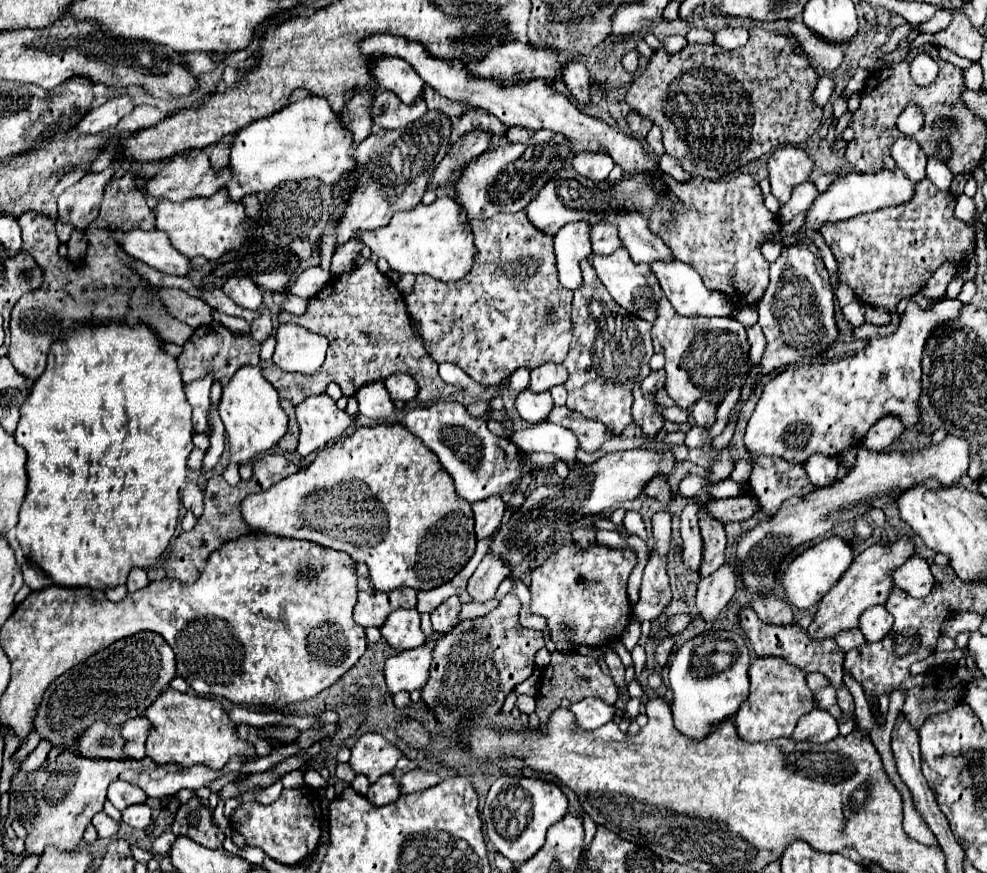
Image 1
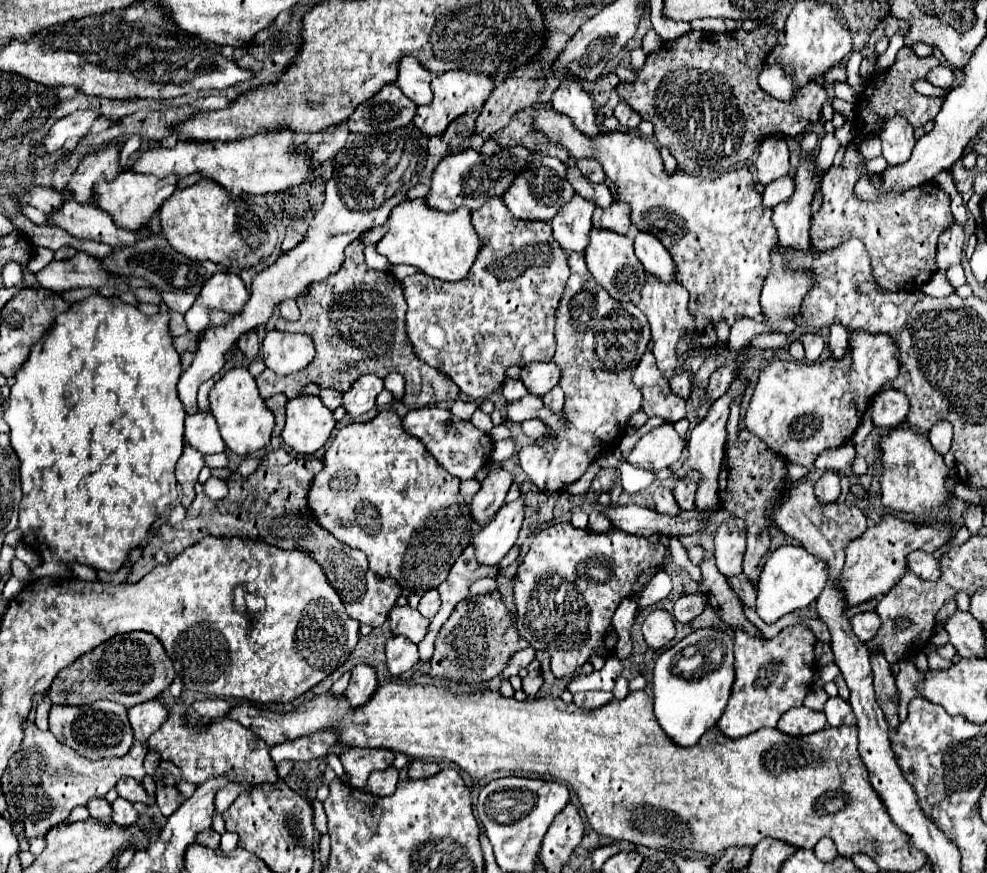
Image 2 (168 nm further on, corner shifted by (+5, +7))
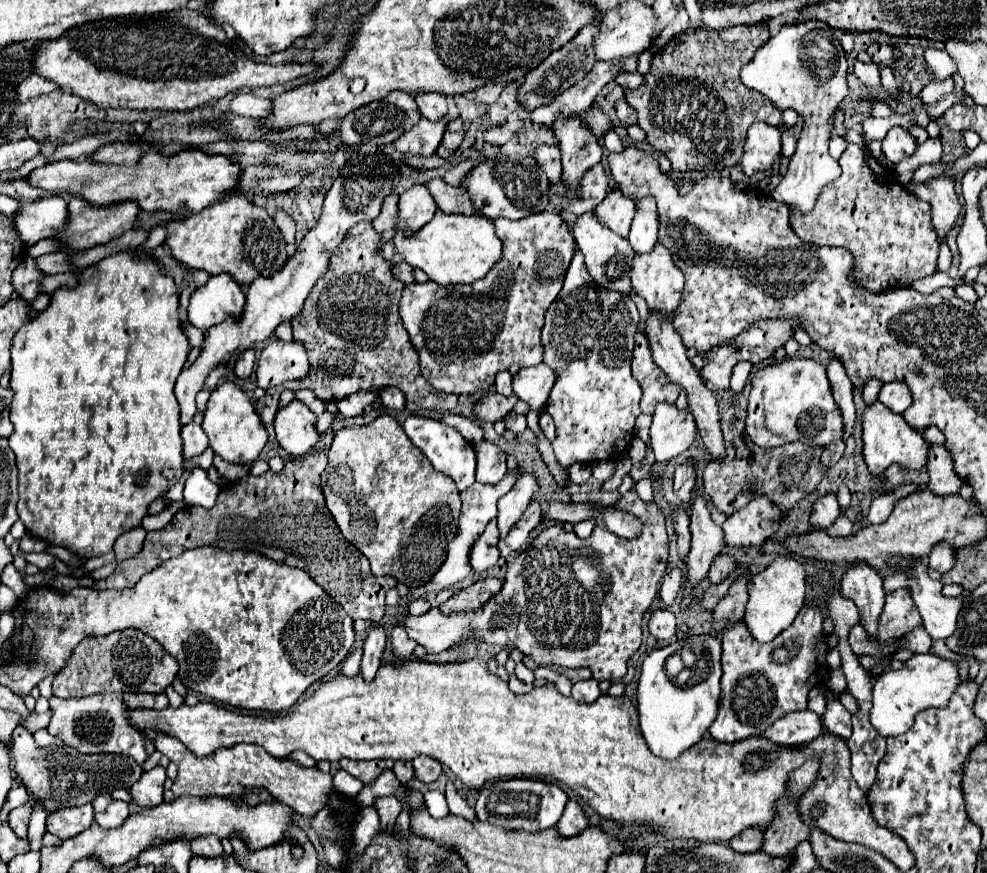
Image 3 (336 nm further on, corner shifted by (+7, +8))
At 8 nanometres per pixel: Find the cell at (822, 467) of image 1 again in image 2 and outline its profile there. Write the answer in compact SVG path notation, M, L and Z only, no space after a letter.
M826 471L814 485L814 493L822 503L832 503L840 495L840 477L834 471Z

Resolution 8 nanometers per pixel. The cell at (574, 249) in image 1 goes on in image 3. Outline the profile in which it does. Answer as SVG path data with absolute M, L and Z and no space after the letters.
M578 116L570 120L560 118L554 124L554 136L560 140L562 166L564 166L562 178L574 190L584 172L592 164L600 162L602 148L596 136L578 120Z

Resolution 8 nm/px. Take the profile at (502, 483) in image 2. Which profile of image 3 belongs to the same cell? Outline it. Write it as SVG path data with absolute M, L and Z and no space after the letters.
M480 440L474 444L476 452L476 480L496 484L506 474L506 454L492 442Z

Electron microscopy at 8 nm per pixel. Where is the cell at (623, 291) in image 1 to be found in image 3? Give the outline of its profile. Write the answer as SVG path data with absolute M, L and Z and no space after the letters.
M586 212L582 216L578 216L572 234L576 238L578 250L584 254L586 260L586 268L590 272L590 276L594 278L596 284L602 284L604 288L616 290L624 296L628 296L630 290L630 270L632 270L632 258L634 258L634 250L630 248L630 242L614 232L610 232L596 216L594 212Z

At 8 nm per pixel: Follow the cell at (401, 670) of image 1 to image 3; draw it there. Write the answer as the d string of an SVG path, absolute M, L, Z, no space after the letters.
M396 626L392 630L390 642L392 642L392 648L394 648L394 656L398 660L408 660L412 656L414 648L416 648L416 640L412 640L402 626Z

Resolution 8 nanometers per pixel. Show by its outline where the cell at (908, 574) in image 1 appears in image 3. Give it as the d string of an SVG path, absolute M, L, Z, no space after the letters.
M938 542L932 548L928 560L930 560L930 568L934 568L938 572L948 572L954 566L954 548L950 548L948 544Z

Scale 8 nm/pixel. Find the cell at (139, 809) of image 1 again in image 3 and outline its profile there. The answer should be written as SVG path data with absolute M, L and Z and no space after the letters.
M114 800L114 802L106 808L106 812L94 816L94 822L96 822L100 828L112 830L112 828L122 826L128 814L130 814L130 812L128 812L128 804L122 802L122 800Z

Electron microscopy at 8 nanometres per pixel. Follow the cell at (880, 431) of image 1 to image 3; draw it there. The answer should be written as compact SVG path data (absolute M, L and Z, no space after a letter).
M888 382L888 384L882 386L882 390L878 394L878 400L884 406L888 406L890 410L902 414L912 404L912 394L906 388L906 384L902 384L902 382Z

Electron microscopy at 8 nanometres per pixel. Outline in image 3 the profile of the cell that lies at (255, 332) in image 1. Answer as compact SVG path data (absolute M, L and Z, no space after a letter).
M248 348L242 354L238 354L236 364L234 364L234 374L238 378L250 378L252 374L252 366L254 366L254 350Z

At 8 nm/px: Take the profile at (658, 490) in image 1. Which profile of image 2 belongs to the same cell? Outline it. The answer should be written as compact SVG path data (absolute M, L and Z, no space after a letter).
M664 487L664 489L656 489L652 497L654 497L654 505L656 505L656 511L658 511L658 513L676 515L676 513L680 511L670 489L666 489L666 487Z

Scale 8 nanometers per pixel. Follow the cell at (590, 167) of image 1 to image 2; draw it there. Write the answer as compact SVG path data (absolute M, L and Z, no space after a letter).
M576 159L576 165L592 183L604 183L606 175L602 165L596 159Z

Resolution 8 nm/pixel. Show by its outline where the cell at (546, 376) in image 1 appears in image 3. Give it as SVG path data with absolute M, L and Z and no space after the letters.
M538 364L538 366L530 366L530 368L520 368L520 372L512 378L512 388L514 394L530 404L530 412L528 412L528 428L536 434L536 438L542 438L544 432L540 430L538 424L538 410L546 404L548 394L554 386L554 372L546 366L546 364Z

